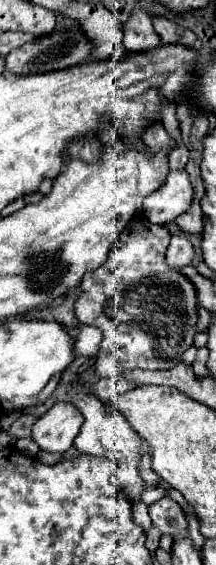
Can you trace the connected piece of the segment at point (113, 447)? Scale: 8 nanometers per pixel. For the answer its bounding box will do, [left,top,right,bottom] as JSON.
[22,382,144,502]

